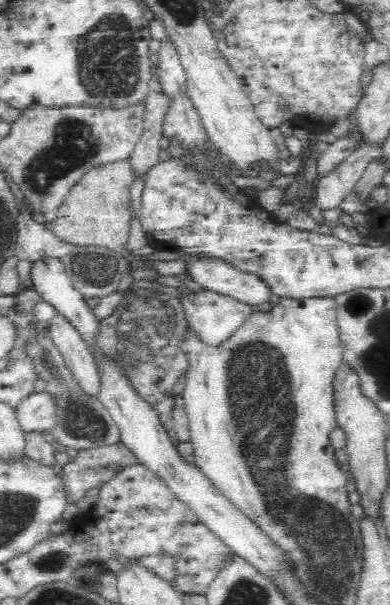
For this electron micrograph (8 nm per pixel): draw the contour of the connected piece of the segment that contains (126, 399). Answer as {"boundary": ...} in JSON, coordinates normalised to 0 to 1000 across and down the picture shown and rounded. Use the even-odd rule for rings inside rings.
{"boundary":[[[285,602],[251,603],[251,615],[264,628],[256,643],[256,663],[287,683],[313,712],[313,731],[323,736],[354,765],[372,770],[390,783],[405,788],[467,830],[474,830],[508,851],[513,863],[567,889],[585,907],[633,922],[667,945],[690,952],[695,939],[708,940],[715,931],[715,916],[705,902],[631,856],[551,803],[544,795],[513,777],[495,759],[462,750],[446,737],[431,712],[415,702],[405,684],[382,668],[338,650],[305,615]]]}

